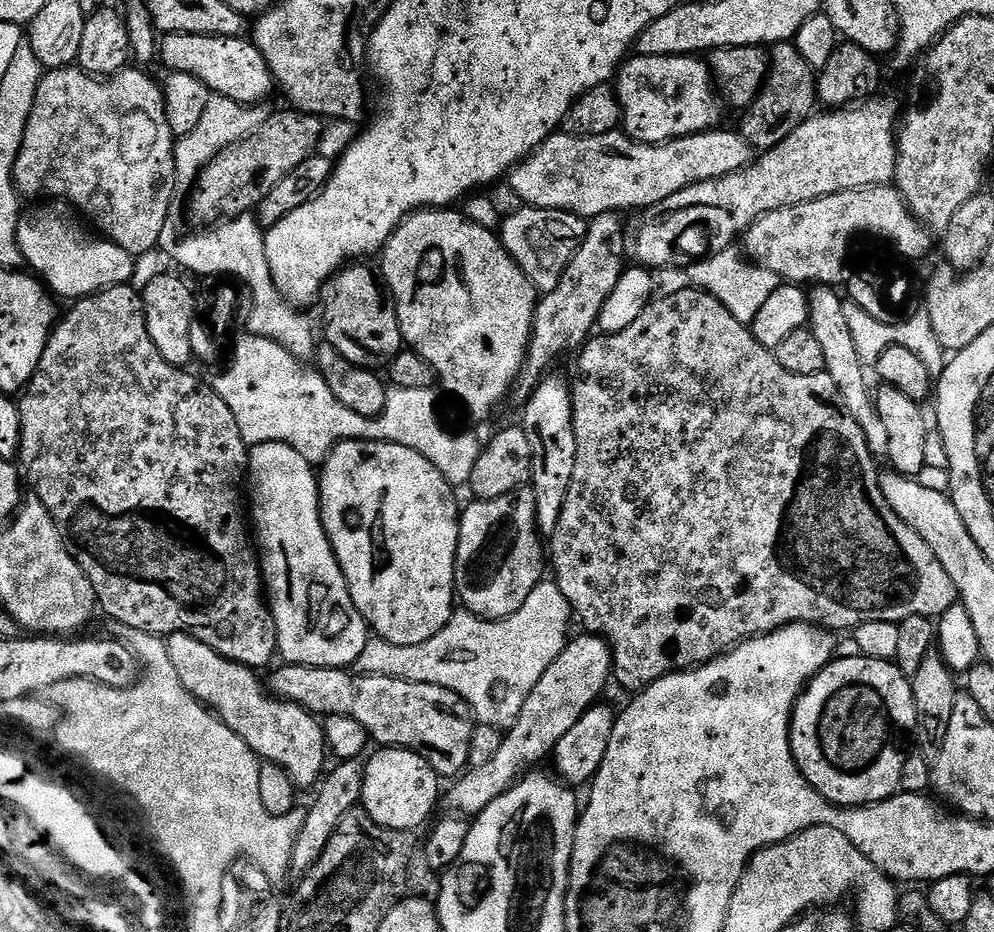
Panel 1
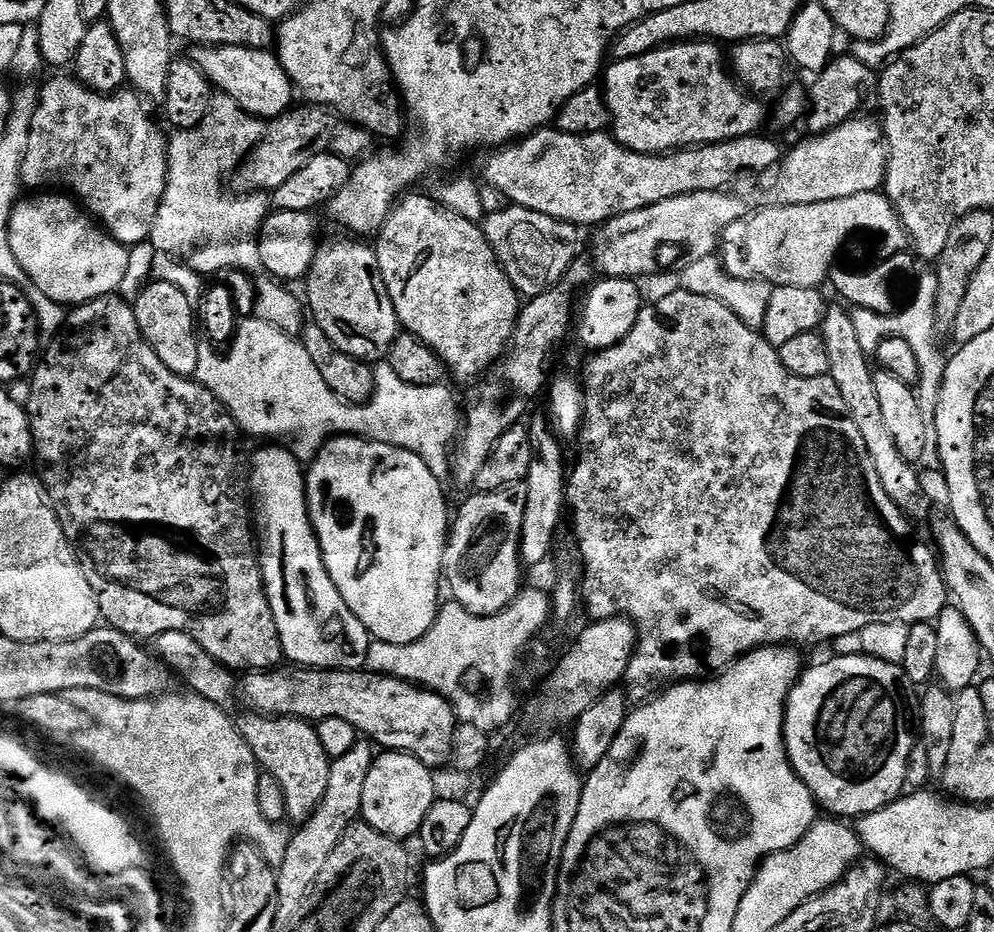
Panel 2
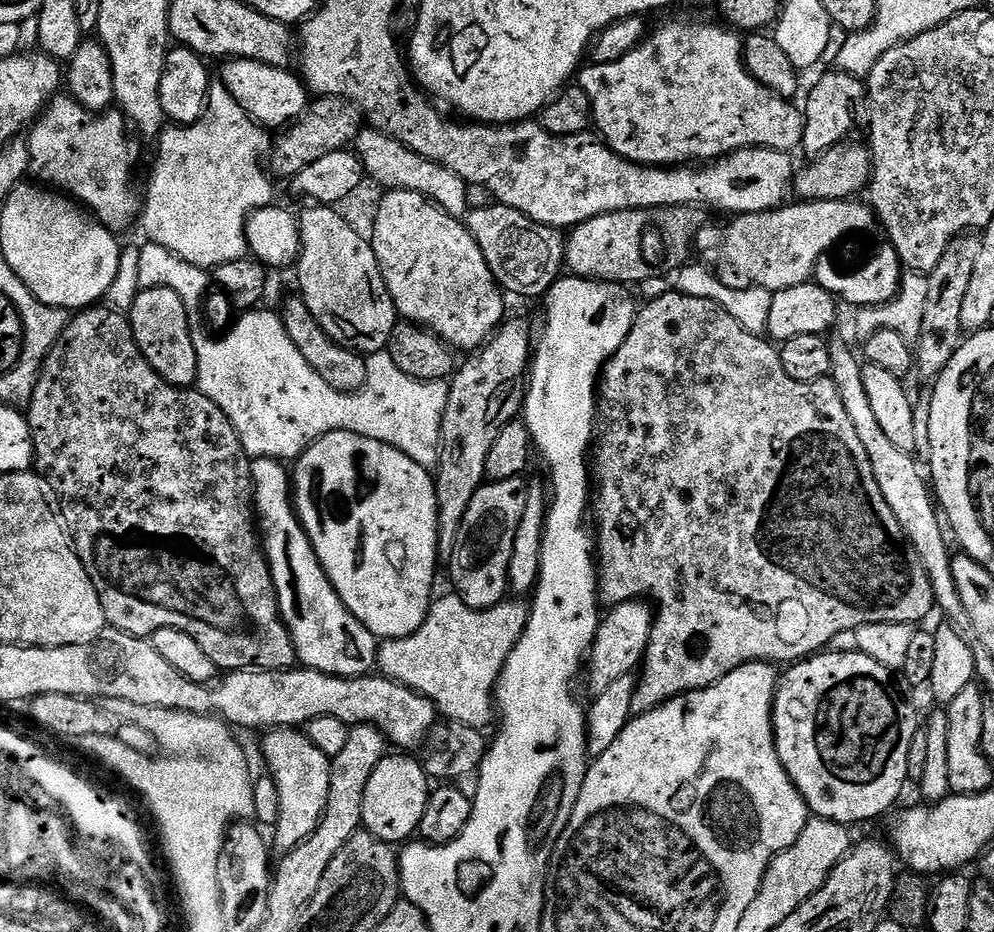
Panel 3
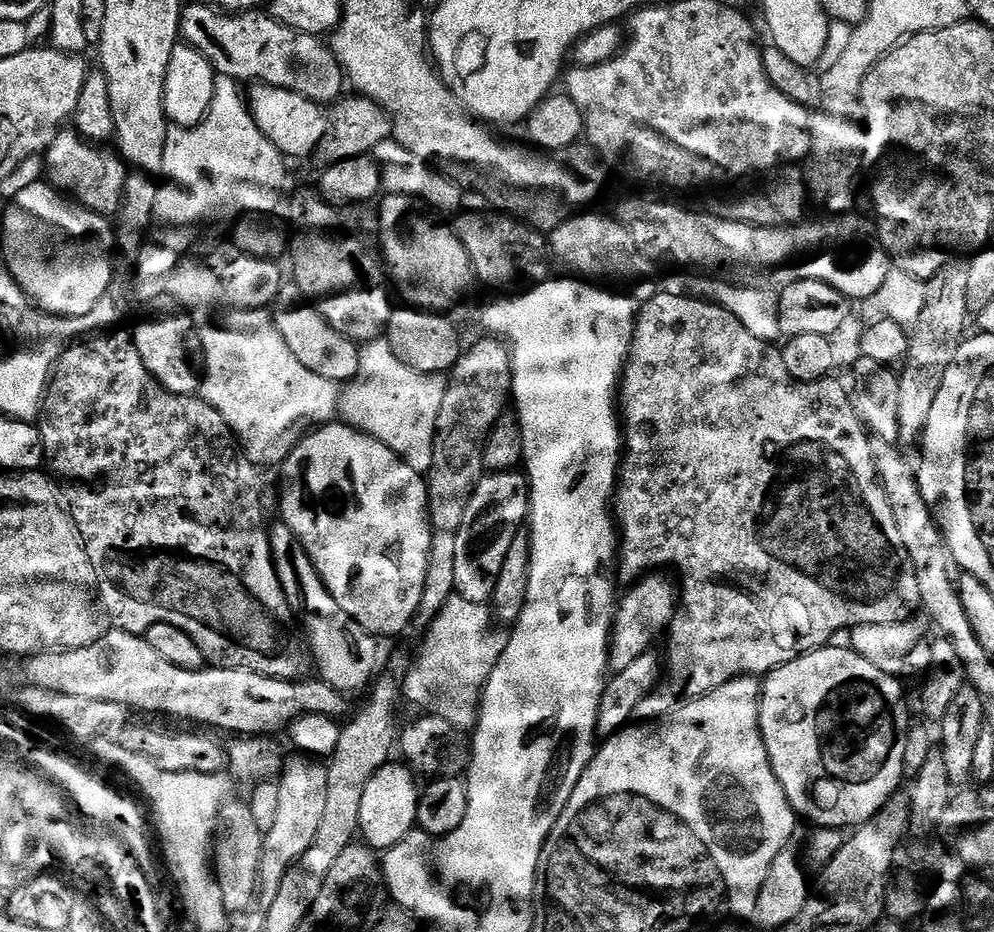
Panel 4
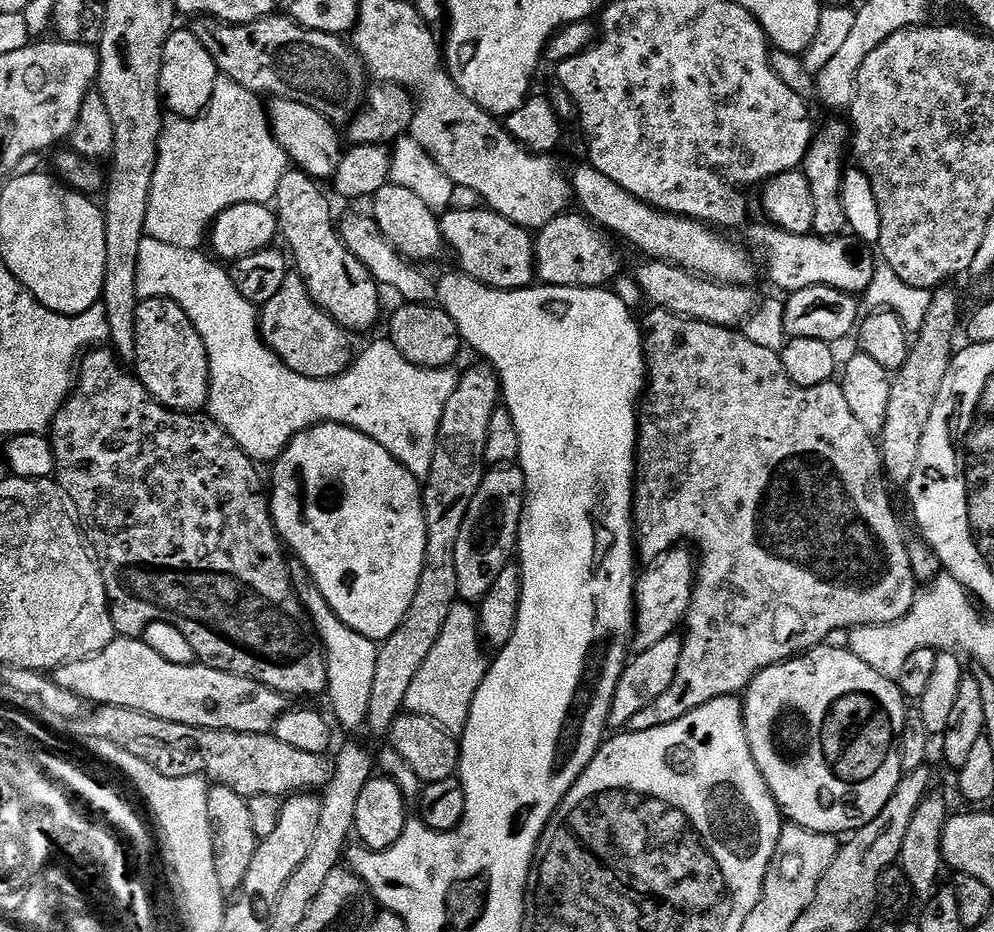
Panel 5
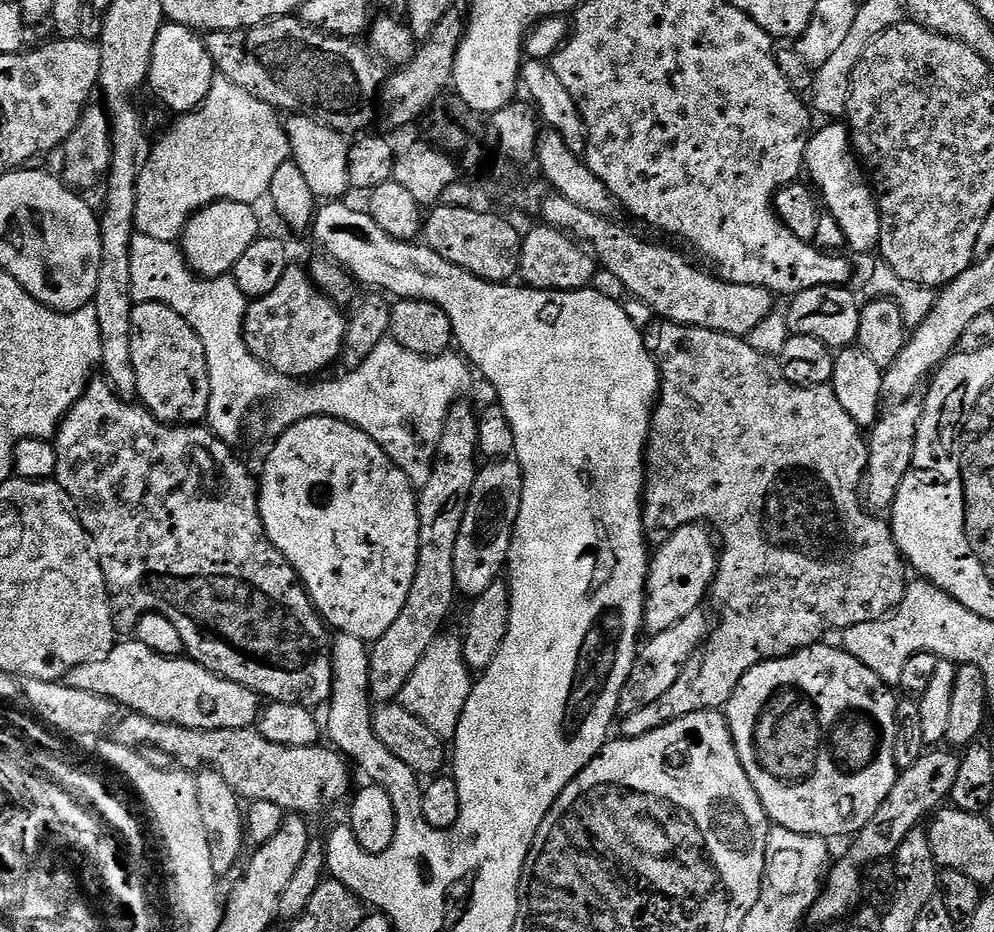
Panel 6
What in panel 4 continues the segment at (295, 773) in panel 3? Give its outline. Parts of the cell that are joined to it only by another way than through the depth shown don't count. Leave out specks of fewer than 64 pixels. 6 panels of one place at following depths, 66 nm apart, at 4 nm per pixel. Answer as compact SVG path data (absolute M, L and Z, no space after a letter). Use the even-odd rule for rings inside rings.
M312 758L289 759L278 780L278 815L274 821L274 830L264 834L262 862L260 863L259 899L270 902L282 886L289 868L295 864L314 842L318 826L322 826L322 817L326 814L326 774L327 767Z

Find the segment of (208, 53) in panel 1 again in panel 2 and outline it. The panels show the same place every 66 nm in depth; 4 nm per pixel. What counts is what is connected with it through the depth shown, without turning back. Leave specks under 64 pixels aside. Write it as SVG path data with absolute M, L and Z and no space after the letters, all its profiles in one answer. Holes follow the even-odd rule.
M225 44L217 48L196 46L191 51L192 63L202 70L213 89L234 98L234 102L241 104L251 116L259 116L261 120L271 122L293 107L294 89L275 51Z

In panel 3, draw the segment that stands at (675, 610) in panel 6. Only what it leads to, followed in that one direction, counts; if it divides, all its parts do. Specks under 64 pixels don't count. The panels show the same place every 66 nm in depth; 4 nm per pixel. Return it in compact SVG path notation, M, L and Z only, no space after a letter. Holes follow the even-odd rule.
M631 600L625 604L615 605L612 612L603 617L596 631L596 641L592 651L586 657L586 676L588 672L589 693L593 697L602 694L618 678L633 675L643 665L644 655L652 637L654 627L654 608L651 603L642 600Z

